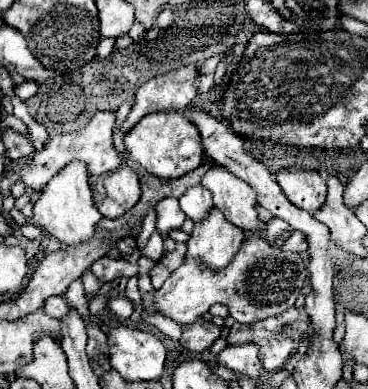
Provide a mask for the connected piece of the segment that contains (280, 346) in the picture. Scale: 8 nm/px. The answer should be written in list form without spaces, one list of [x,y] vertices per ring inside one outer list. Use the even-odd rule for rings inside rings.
[[[292,306],[288,308],[288,312],[282,312],[280,316],[272,316],[272,318],[264,318],[260,322],[254,324],[236,324],[230,328],[228,334],[228,344],[256,344],[260,348],[260,360],[266,372],[276,372],[284,366],[284,362],[288,360],[288,356],[292,352],[298,350],[298,346],[302,344],[302,336],[308,334],[312,330],[312,322],[306,316],[304,308]]]

